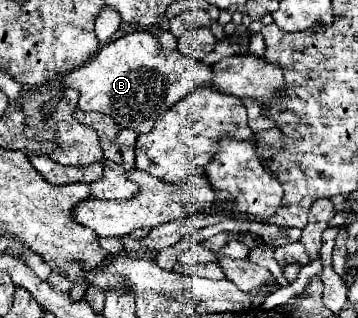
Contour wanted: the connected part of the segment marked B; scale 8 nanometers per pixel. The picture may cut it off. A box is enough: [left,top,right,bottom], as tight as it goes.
[60,31,212,133]

